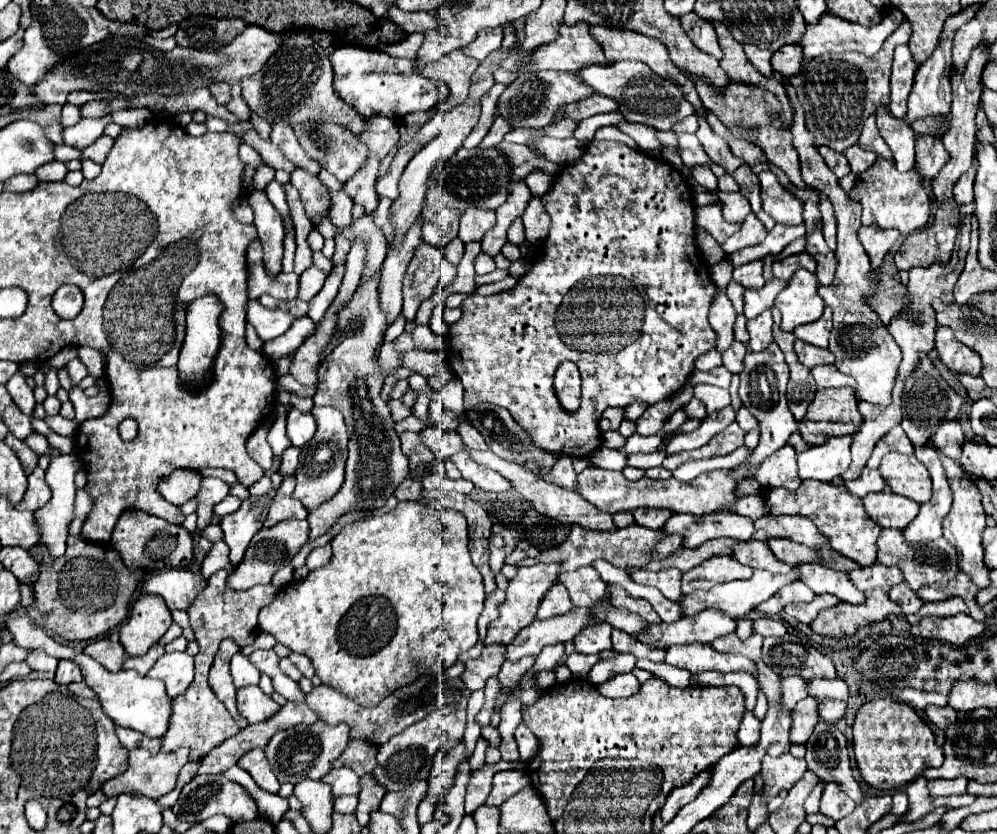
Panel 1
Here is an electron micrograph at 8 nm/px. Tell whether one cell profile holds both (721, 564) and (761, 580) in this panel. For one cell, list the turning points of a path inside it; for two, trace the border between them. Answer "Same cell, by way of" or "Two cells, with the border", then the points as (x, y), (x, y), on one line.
Two cells, with the border (708, 590), (712, 587), (715, 587), (716, 585), (721, 585), (722, 583), (727, 583), (733, 580), (742, 580), (750, 578), (753, 575), (753, 570)

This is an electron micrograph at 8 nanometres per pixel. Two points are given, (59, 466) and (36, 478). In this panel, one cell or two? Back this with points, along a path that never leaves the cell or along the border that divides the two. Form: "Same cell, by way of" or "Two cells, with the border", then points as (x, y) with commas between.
Two cells, with the border (34, 512), (44, 507), (52, 498), (51, 489), (45, 480), (45, 472)

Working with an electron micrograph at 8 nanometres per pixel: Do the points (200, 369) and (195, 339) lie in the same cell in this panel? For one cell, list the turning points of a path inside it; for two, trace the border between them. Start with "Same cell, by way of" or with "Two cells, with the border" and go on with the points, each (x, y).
Same cell, by way of (195, 354)

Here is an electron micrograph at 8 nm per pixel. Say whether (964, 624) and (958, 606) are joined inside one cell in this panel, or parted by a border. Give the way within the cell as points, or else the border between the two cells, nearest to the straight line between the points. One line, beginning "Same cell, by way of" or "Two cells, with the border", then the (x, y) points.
Two cells, with the border (906, 616), (906, 619), (910, 623), (918, 624), (923, 616), (949, 617), (955, 615), (956, 613), (969, 614)

